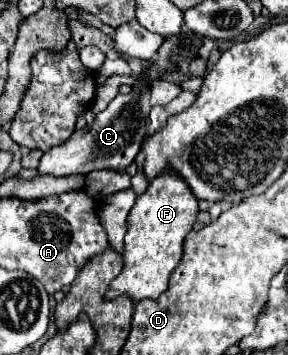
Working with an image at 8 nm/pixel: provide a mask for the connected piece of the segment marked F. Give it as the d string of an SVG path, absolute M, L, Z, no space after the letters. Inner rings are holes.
M159 174L157 178L153 178L147 190L137 196L133 208L127 214L123 270L111 282L105 300L113 300L117 296L129 296L133 302L159 298L161 292L167 290L169 276L183 256L183 240L187 232L191 232L197 212L197 198L179 176Z

